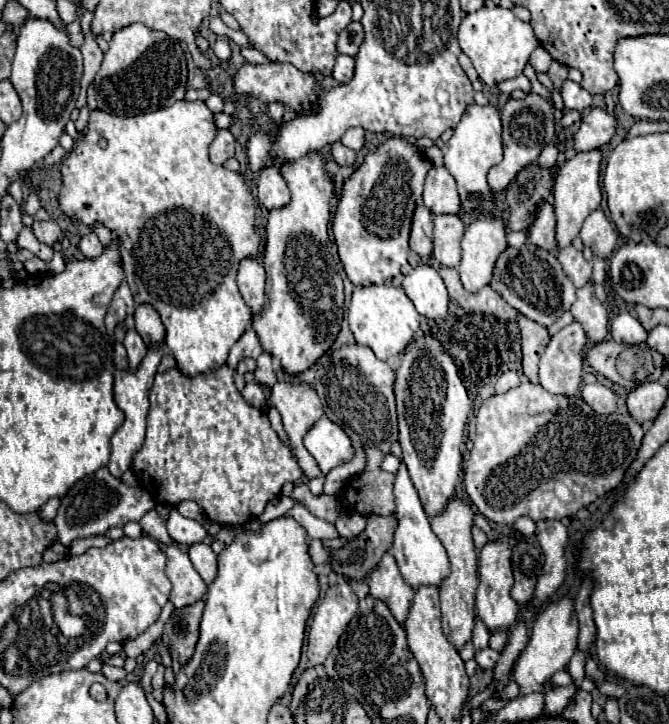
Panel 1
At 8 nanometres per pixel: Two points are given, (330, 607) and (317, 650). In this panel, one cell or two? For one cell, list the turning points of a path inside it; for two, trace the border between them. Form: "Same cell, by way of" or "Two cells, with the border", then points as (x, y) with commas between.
Same cell, by way of (332, 627)

